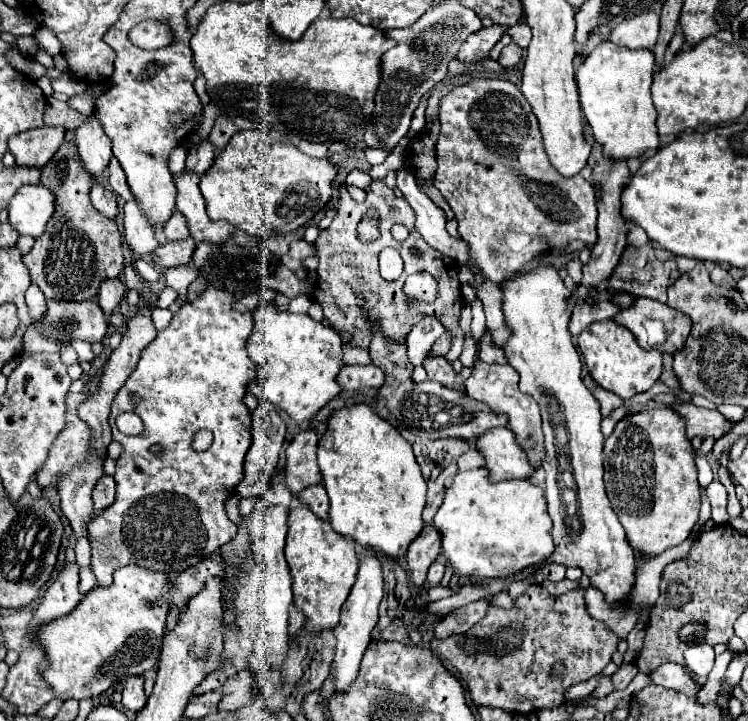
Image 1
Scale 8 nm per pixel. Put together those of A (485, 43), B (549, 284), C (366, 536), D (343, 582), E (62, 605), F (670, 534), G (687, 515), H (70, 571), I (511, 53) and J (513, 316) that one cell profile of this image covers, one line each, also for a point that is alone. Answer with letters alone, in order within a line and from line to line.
A
B J
C
D
E H
F G
I

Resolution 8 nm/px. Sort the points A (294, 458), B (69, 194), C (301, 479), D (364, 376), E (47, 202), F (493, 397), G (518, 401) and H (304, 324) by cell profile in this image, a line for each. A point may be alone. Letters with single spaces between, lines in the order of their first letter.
A C
B
D
E
F G
H

